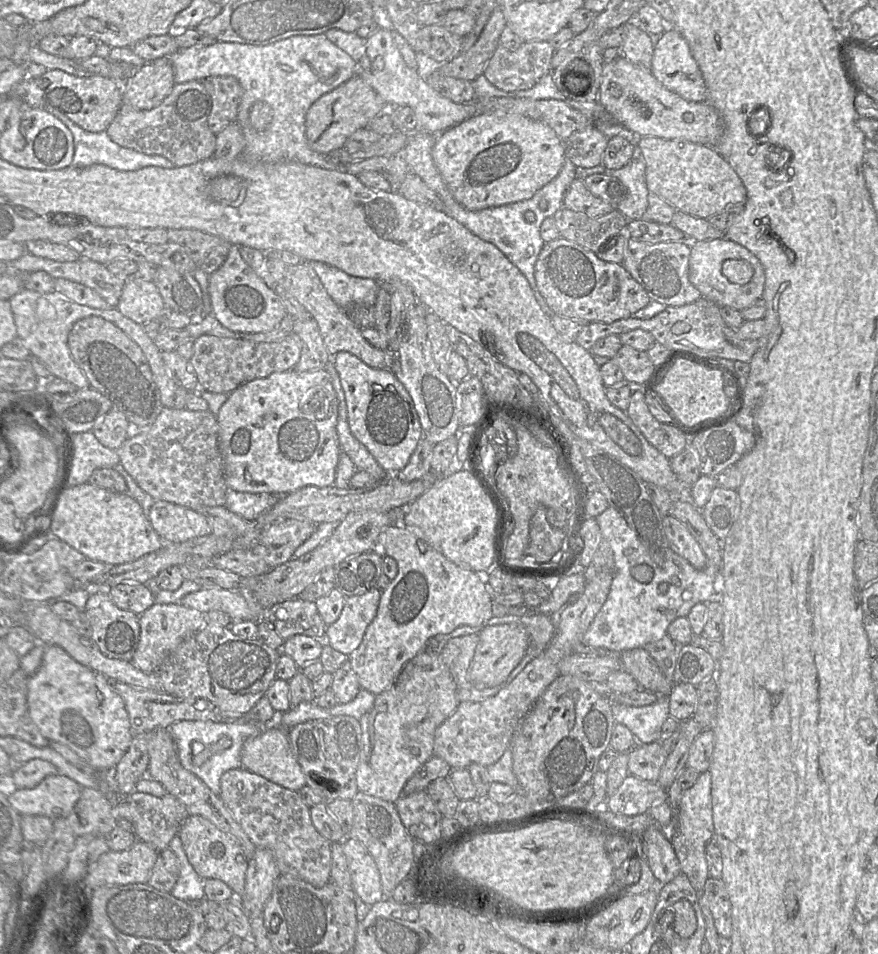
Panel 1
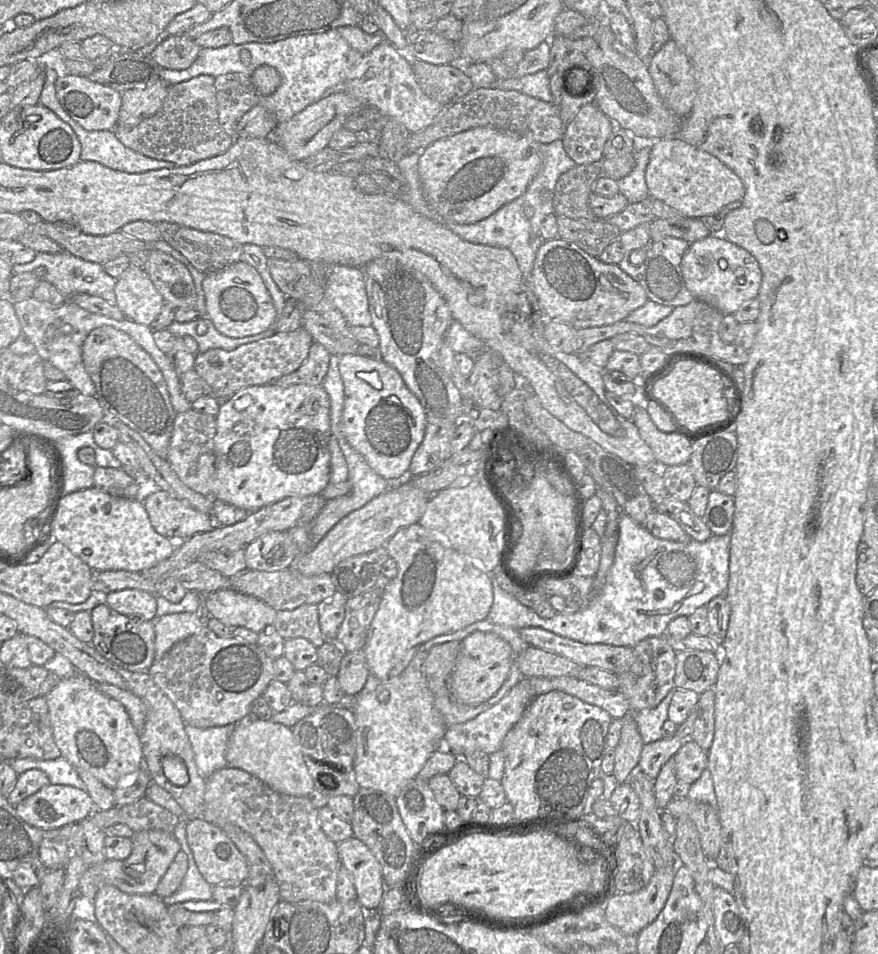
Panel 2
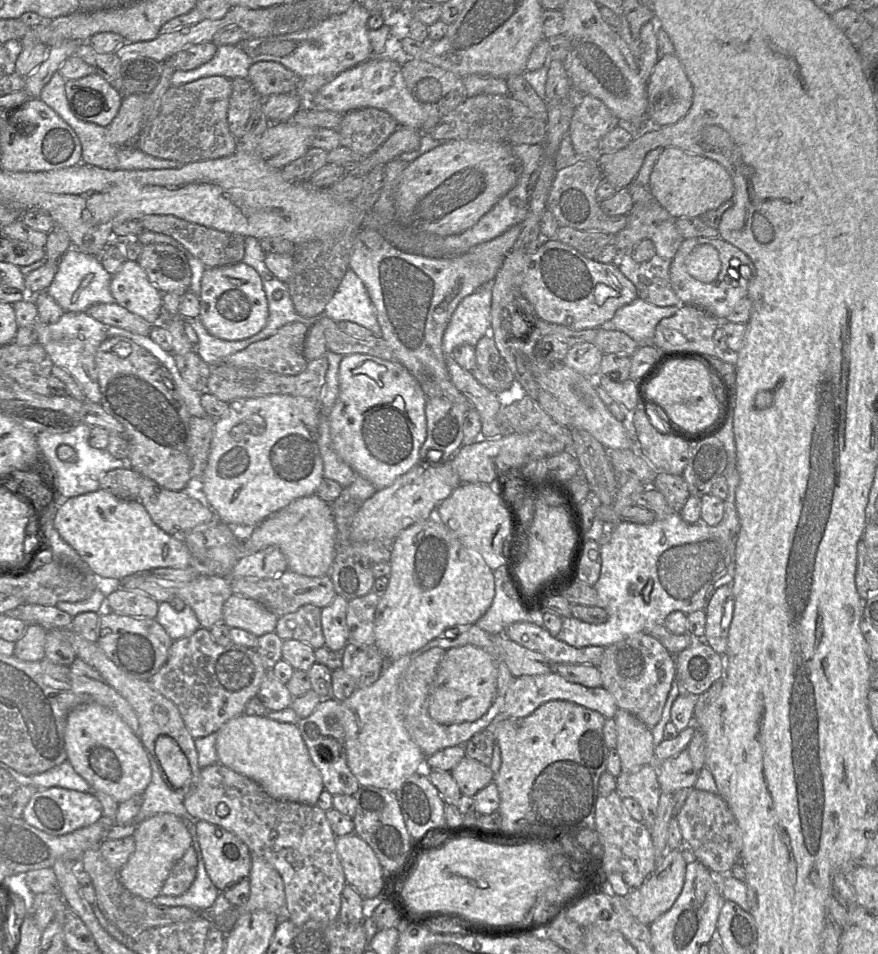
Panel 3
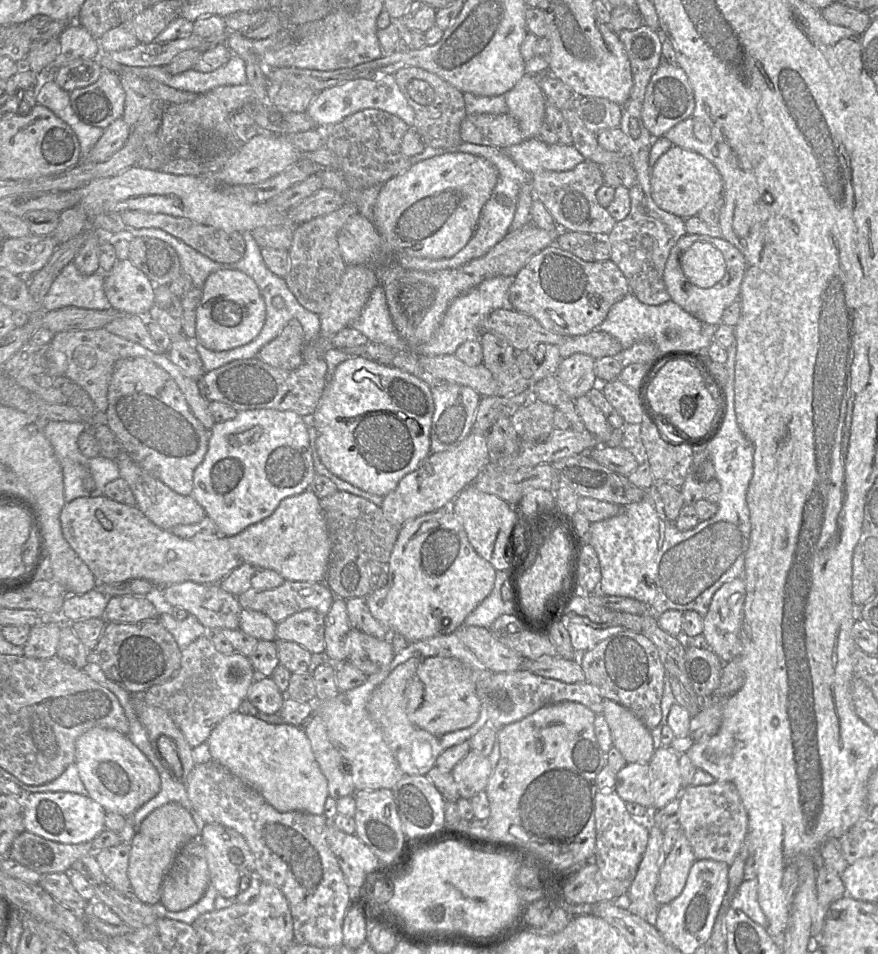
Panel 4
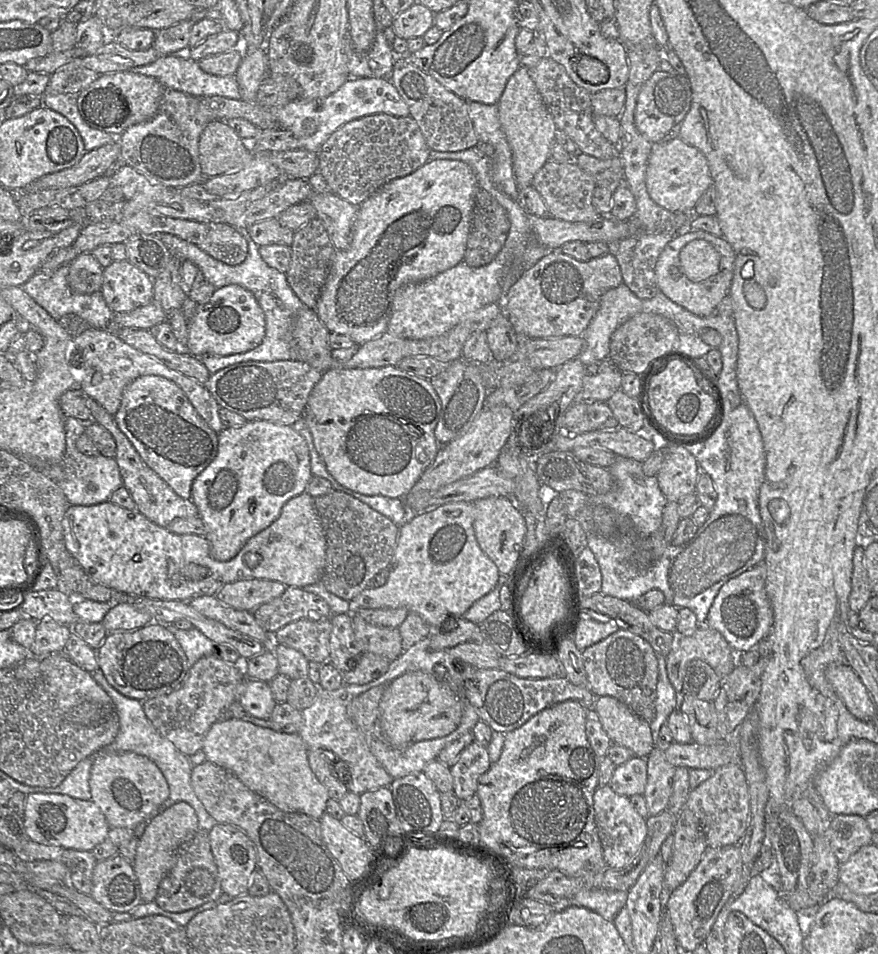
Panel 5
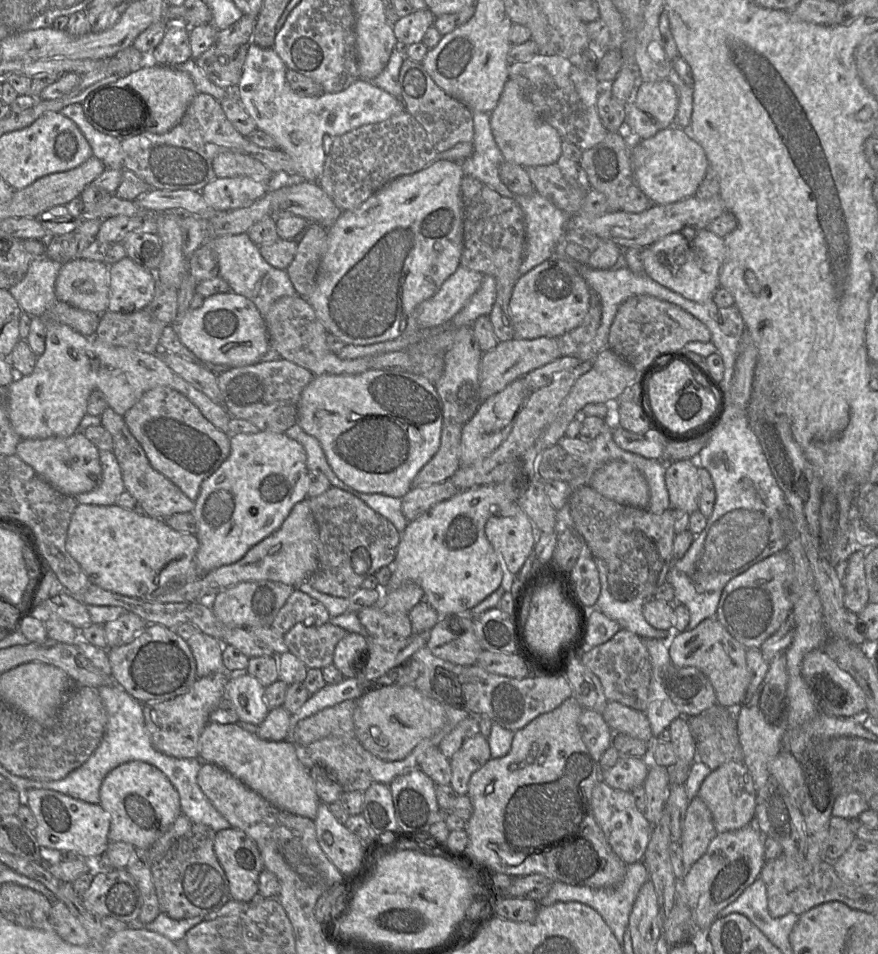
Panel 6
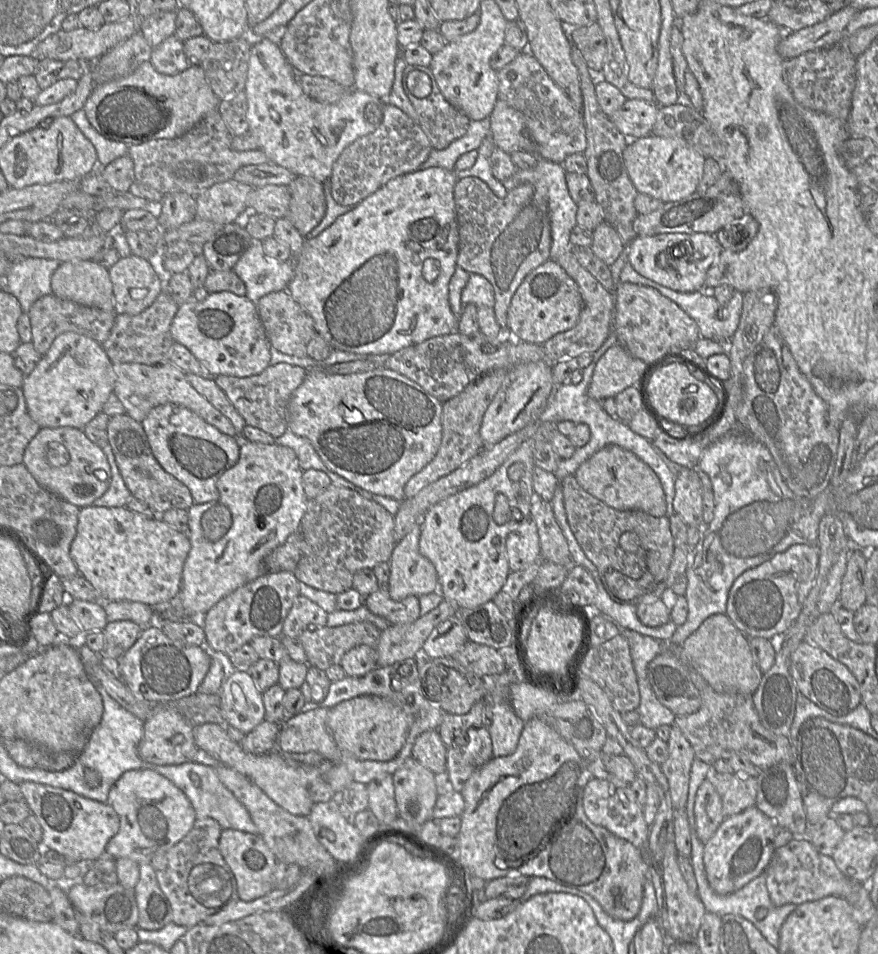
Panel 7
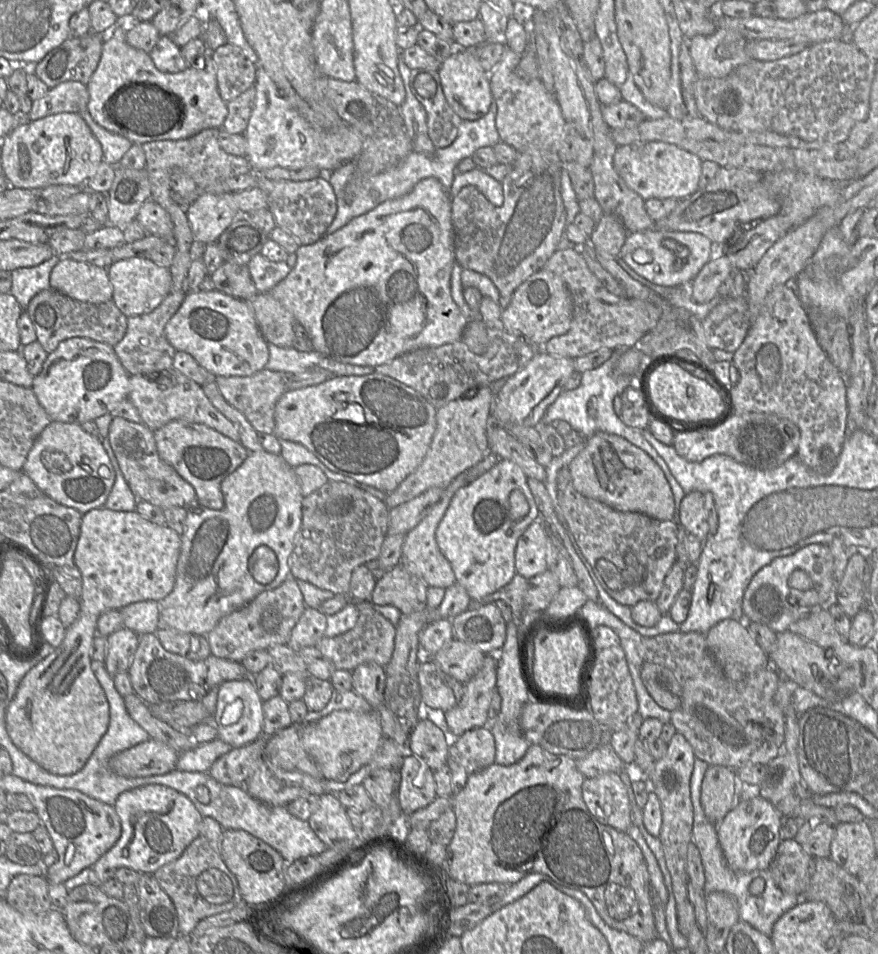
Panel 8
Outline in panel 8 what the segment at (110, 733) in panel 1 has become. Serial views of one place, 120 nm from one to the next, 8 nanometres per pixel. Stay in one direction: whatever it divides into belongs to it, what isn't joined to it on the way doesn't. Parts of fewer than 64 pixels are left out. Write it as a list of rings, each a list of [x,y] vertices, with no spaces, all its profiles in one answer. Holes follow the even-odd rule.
[[[149,784],[122,792],[114,808],[121,819],[122,833],[115,845],[92,866],[99,886],[115,877],[120,867],[154,873],[177,860],[198,836],[203,820],[202,814],[185,794],[161,784]]]

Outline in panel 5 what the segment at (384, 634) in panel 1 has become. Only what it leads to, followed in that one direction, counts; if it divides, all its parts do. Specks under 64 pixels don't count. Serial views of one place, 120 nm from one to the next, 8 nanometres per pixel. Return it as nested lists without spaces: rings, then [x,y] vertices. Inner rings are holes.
[[[466,501],[410,514],[399,526],[395,552],[387,567],[387,582],[379,588],[366,588],[351,601],[356,608],[405,607],[409,612],[417,613],[432,630],[438,630],[443,622],[446,626],[442,626],[442,632],[448,627],[456,627],[456,620],[496,586],[500,575],[495,563],[477,543],[474,519],[474,502]]]

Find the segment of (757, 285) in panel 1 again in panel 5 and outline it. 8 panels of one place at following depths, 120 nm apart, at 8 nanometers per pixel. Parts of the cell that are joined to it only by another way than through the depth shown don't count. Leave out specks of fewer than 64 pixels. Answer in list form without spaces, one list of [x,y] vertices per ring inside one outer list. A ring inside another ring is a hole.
[[[685,229],[679,232],[675,237],[667,243],[663,251],[659,255],[655,264],[655,276],[656,282],[660,292],[662,292],[667,298],[691,313],[700,316],[708,317],[716,312],[716,307],[720,301],[727,295],[729,295],[729,289],[731,286],[733,273],[734,273],[734,261],[735,252],[731,245],[722,236],[717,237],[709,232],[698,229]],[[692,240],[705,240],[709,242],[720,255],[719,271],[710,278],[694,283],[691,282],[684,273],[682,273],[682,266],[680,263],[679,254],[681,249]],[[672,266],[680,268],[680,272],[677,277],[672,277],[670,274],[670,268]]]

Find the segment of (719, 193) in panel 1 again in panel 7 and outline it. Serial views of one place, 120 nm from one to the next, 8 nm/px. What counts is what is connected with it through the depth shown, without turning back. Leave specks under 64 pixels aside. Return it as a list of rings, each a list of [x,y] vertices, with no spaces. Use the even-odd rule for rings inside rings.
[[[649,134],[631,142],[623,152],[628,176],[638,193],[663,203],[679,201],[696,192],[703,176],[705,157],[683,142]]]

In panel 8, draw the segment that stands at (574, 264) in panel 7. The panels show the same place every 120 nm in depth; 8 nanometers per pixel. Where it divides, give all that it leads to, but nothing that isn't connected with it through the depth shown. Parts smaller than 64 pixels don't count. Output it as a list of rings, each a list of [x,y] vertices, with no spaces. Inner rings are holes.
[[[579,248],[556,250],[542,269],[555,273],[564,281],[573,302],[570,329],[541,347],[551,356],[576,359],[601,348],[623,350],[635,347],[662,316],[662,309],[649,302],[611,294],[590,271]]]

